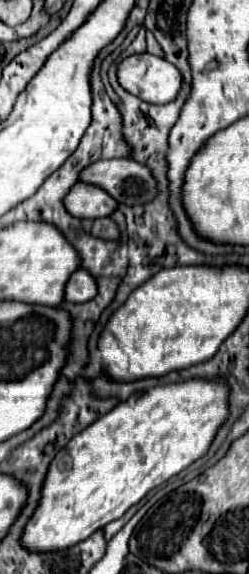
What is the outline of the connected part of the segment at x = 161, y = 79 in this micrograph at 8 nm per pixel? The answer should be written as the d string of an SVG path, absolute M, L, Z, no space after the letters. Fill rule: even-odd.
M135 53L123 59L117 67L117 81L125 91L147 103L169 103L181 89L181 73L177 67L149 53Z

